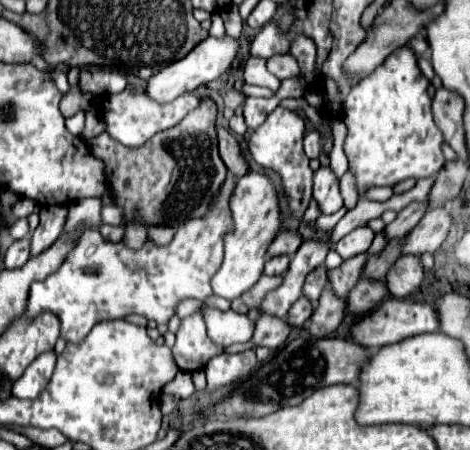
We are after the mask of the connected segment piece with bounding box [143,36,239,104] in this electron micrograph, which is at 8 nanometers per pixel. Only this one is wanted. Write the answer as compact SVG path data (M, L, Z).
M209 36L209 38L205 38L205 42L199 42L185 58L175 60L171 64L167 64L165 68L161 68L159 72L155 72L147 80L143 92L147 98L151 98L159 104L173 102L177 96L181 96L185 92L193 92L197 86L203 86L203 84L219 78L229 68L229 64L233 62L237 52L239 52L239 42L235 38L231 38L231 36L225 36L225 38Z

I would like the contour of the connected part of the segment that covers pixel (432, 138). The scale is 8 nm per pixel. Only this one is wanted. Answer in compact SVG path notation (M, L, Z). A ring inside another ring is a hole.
M409 46L397 48L391 52L385 62L373 70L367 78L359 80L347 94L343 120L347 124L347 138L345 138L345 154L349 158L349 168L357 176L359 194L367 186L393 186L405 178L429 178L441 170L445 164L441 142L443 136L433 122L431 114L431 98L429 98L429 80L417 66L417 56Z

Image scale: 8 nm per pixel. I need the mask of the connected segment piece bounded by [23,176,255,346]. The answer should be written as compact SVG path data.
M227 176L219 192L203 218L193 218L183 222L175 238L167 246L157 246L153 240L145 240L139 250L131 250L125 242L109 242L99 230L85 232L75 250L65 258L63 266L43 282L31 286L27 300L27 310L23 316L37 316L49 310L61 320L61 334L67 342L83 340L89 330L103 320L117 320L129 314L141 314L157 324L167 324L175 314L181 300L195 298L201 302L199 312L207 324L209 336L215 344L231 346L235 342L249 342L253 336L255 322L245 314L233 310L221 312L205 304L211 290L211 278L221 268L223 262L223 238L233 230L233 216L229 210L229 198L233 194L237 178Z

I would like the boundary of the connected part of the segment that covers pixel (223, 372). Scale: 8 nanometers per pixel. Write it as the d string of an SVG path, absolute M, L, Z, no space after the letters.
M245 350L239 354L227 354L215 356L205 366L207 374L207 388L215 390L219 386L225 386L233 380L245 380L251 374L251 368L257 366L255 350Z

